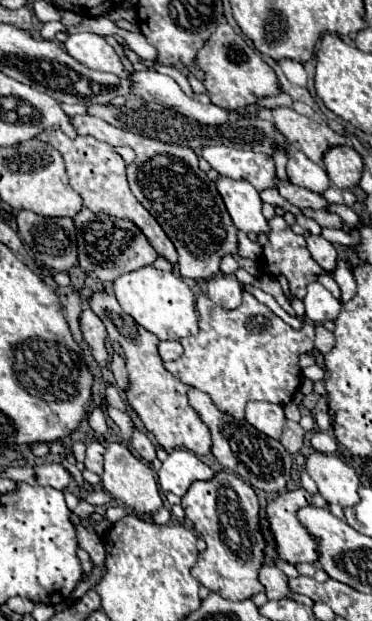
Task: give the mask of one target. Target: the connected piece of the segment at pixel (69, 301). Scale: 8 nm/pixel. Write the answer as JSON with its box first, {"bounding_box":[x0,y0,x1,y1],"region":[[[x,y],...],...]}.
{"bounding_box":[63,294,83,344],"region":[[[78,294],[67,295],[63,299],[64,305],[64,315],[67,319],[68,325],[72,332],[73,338],[79,344],[82,343],[83,338],[81,335],[80,325],[79,325],[79,316],[81,314],[81,298]]]}

